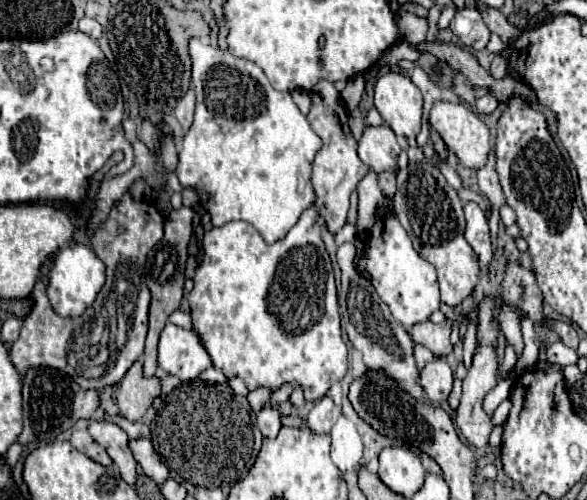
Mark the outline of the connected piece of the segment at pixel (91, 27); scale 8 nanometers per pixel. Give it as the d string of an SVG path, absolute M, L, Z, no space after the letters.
M84 17L84 19L80 21L80 31L86 33L86 35L90 35L92 39L98 39L98 37L102 35L102 27L100 27L100 23L94 21L94 19L88 19L88 17Z

